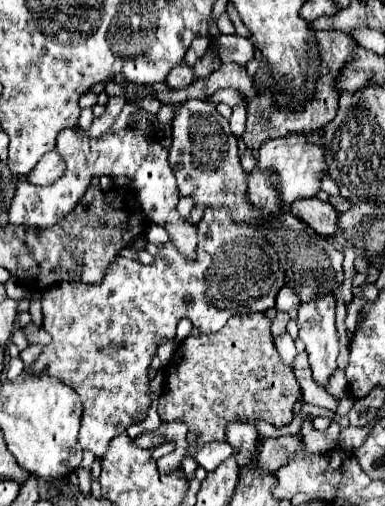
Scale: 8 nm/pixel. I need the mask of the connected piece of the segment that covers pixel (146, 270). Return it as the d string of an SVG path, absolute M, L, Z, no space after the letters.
M206 209L204 217L200 219L198 223L198 251L196 251L196 263L188 263L172 243L166 243L162 249L160 249L160 257L154 265L142 265L140 261L132 261L132 259L126 259L126 257L116 257L108 269L106 269L106 275L102 279L100 285L84 285L84 283L60 283L60 285L54 285L50 289L46 289L42 293L42 313L44 313L44 323L42 327L52 335L52 343L44 347L44 353L38 357L38 361L30 367L34 373L38 375L52 375L56 379L60 379L62 383L70 385L82 399L82 405L84 405L84 415L82 415L82 427L80 427L80 435L78 435L78 443L82 449L88 449L92 451L96 457L102 457L106 455L106 449L112 441L112 437L124 433L130 425L134 423L140 423L146 413L148 413L148 407L152 403L152 397L150 397L150 381L148 381L148 367L152 363L152 357L156 355L156 349L160 347L160 341L164 339L174 339L176 337L176 325L182 317L188 317L194 327L200 331L200 333L218 333L226 321L232 317L232 315L238 315L238 313L248 313L248 311L258 311L258 313L264 313L268 309L274 307L274 299L276 299L276 293L284 287L284 281L286 281L286 275L282 271L282 265L280 265L280 259L278 259L278 253L270 247L268 239L264 236L264 233L260 231L264 225L256 227L252 223L240 223L240 221L234 221L230 211L226 209Z

